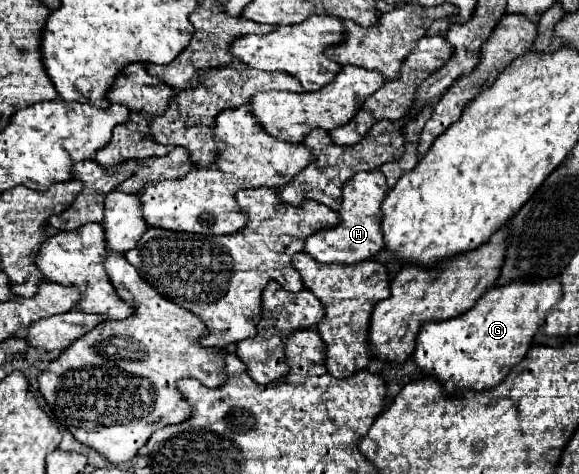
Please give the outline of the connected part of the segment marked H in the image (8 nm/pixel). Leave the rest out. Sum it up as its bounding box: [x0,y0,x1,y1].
[304,171,388,265]

